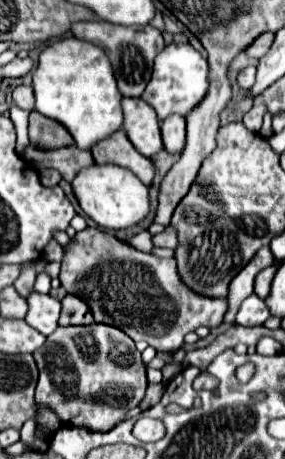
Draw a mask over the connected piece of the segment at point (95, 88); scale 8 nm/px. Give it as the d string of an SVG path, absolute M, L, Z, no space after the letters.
M65 38L47 46L39 56L37 70L33 72L33 92L33 110L61 122L75 138L75 146L81 150L91 150L93 144L105 140L123 126L123 96L115 84L107 54L95 44L79 38Z

